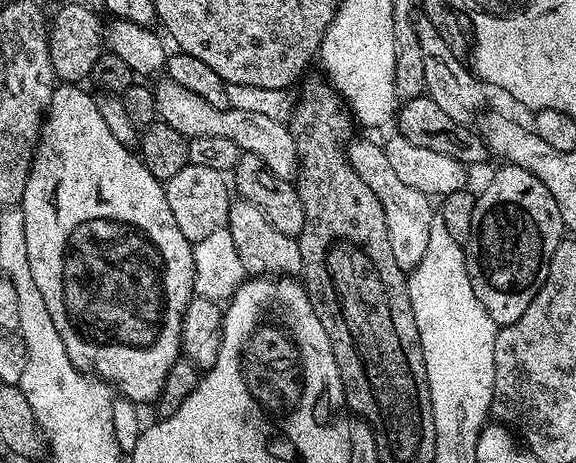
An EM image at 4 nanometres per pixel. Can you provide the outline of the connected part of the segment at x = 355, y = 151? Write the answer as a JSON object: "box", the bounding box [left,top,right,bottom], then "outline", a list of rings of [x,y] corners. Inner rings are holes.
{"box":[347,139,434,271],"outline":[[[358,139],[347,150],[348,161],[358,171],[358,177],[362,179],[362,183],[366,183],[370,187],[370,191],[374,191],[374,195],[378,195],[378,203],[382,203],[382,211],[386,215],[388,234],[390,235],[390,251],[394,251],[394,259],[398,262],[398,267],[402,267],[405,271],[415,269],[418,263],[422,263],[422,255],[426,255],[426,243],[430,243],[430,231],[432,230],[432,222],[434,220],[433,202],[427,193],[414,191],[414,187],[408,186],[396,174],[394,166],[390,164],[390,159],[386,159],[386,151],[383,144],[377,143],[375,145],[372,141],[359,141]]]}

